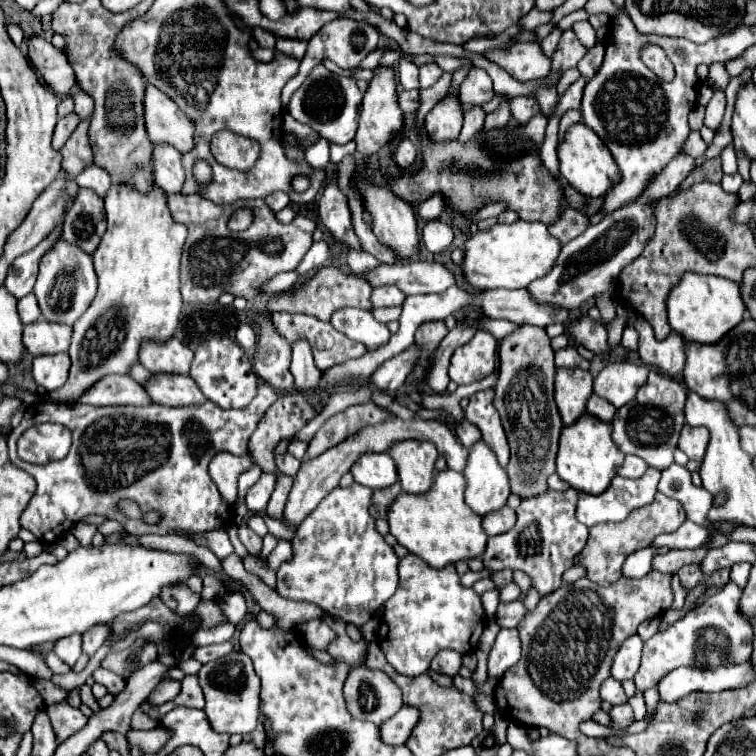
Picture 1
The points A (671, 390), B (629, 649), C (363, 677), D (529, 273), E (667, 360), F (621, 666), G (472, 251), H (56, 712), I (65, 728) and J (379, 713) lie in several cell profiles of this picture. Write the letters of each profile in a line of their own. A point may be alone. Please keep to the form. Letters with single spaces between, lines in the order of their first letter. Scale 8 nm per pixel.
A
B F
C J
D G
E
H I

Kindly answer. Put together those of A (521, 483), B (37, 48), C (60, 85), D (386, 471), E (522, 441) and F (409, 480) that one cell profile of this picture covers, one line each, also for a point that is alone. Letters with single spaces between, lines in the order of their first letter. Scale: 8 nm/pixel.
A E
B C
D
F

